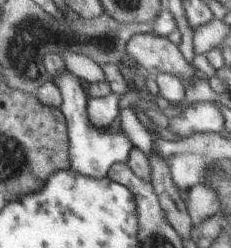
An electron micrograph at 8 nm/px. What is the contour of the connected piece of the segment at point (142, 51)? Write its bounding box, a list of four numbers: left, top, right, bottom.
[127,33,194,79]

